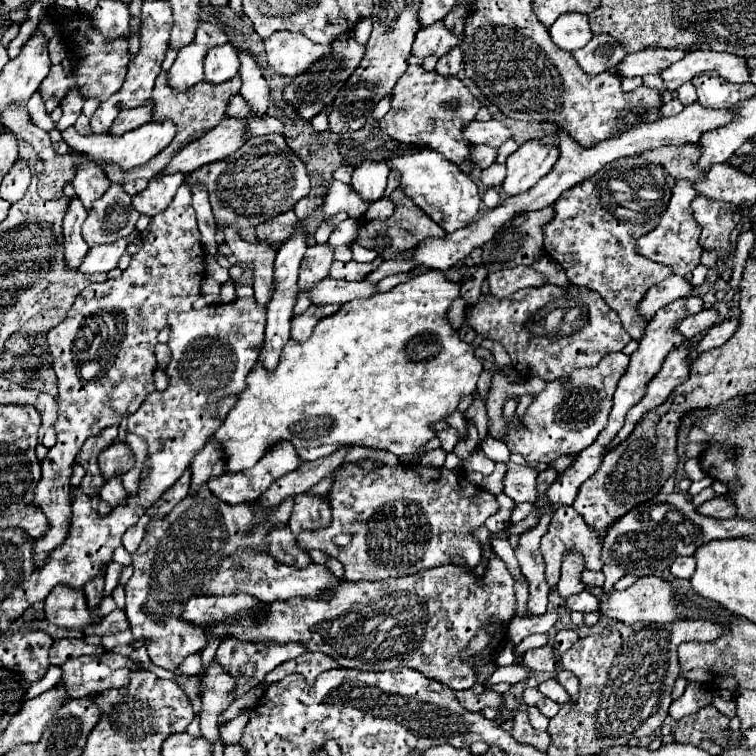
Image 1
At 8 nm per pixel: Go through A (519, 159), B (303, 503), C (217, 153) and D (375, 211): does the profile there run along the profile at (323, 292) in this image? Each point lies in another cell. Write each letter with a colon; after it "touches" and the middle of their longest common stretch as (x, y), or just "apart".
A: apart
B: apart
C: apart
D: apart

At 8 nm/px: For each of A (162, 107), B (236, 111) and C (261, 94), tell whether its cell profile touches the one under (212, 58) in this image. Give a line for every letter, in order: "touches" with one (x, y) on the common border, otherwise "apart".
A: touches (220, 82)
B: apart
C: touches (239, 61)

